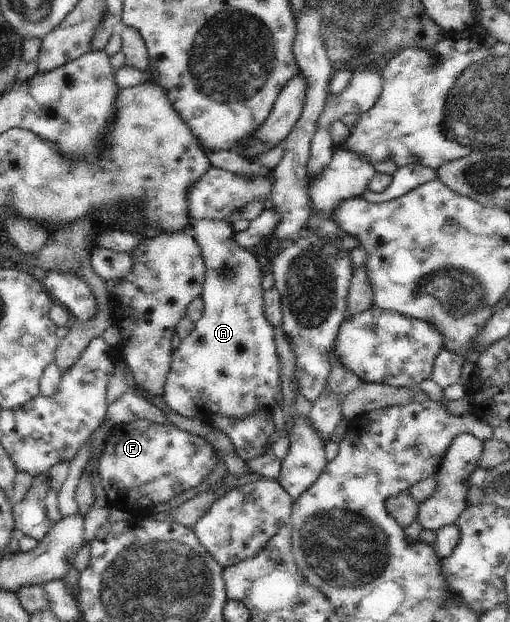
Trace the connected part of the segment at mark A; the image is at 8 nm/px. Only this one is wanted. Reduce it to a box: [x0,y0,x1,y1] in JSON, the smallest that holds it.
[163,219,281,424]

